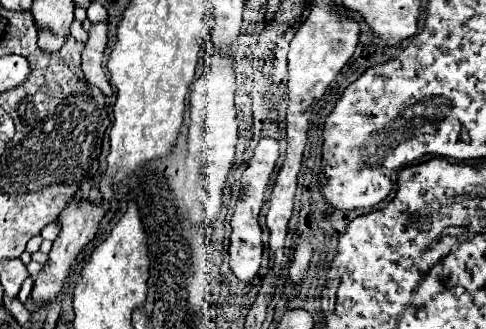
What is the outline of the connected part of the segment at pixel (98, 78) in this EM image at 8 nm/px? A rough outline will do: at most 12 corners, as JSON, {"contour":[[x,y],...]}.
{"contour":[[93,24],[83,50],[83,74],[109,98],[103,72],[107,24]]}

